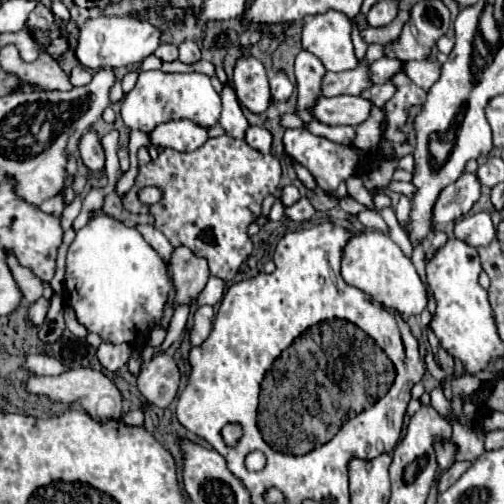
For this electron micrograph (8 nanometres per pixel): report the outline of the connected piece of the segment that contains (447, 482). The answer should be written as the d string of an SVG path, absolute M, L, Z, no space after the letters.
M456 461L450 469L446 469L442 475L440 475L440 481L438 481L438 491L446 491L472 463L470 461Z

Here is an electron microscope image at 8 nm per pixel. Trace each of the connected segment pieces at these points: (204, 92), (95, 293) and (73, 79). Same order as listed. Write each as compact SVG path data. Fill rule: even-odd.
M144 71L138 75L136 87L122 99L122 119L130 129L152 131L158 123L172 119L188 119L204 129L218 123L222 111L220 95L214 91L210 77L204 73L162 73Z
M98 215L80 231L76 231L76 239L72 241L66 257L66 279L64 293L68 305L76 311L78 321L92 333L98 333L102 341L108 343L130 343L140 345L150 325L158 323L162 309L168 299L168 291L172 289L172 279L168 275L168 265L158 257L158 253L144 241L144 237L130 227L124 227L120 221Z
M76 65L70 71L70 83L72 85L86 85L86 83L90 83L90 79L92 79L92 71L82 67L82 65Z

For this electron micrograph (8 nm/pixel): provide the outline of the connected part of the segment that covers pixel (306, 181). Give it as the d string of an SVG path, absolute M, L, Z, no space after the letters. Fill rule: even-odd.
M293 161L294 170L297 178L309 189L314 190L317 187L317 183L312 174L302 165L299 165L296 161Z

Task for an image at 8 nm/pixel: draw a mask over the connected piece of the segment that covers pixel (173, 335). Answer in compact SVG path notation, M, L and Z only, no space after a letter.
M182 305L182 307L178 307L178 309L174 311L174 315L172 315L168 327L166 327L166 339L162 341L162 345L154 347L156 353L164 353L164 351L166 351L166 349L168 349L168 347L182 335L182 331L184 331L184 327L186 327L188 311L190 311L188 305Z

